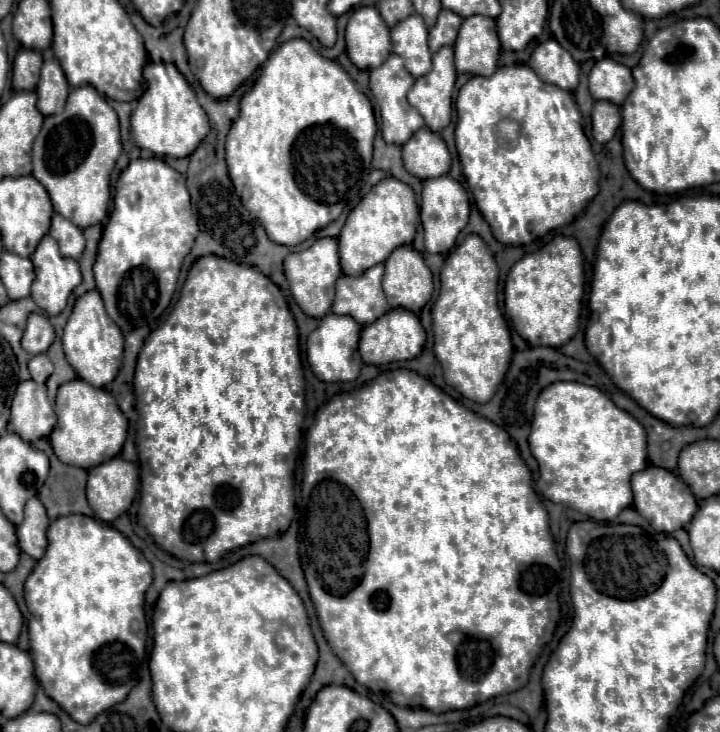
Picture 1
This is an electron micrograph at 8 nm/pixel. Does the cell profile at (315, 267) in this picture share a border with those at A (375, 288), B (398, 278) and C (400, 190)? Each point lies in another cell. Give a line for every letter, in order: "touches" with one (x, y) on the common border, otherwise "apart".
A: touches (334, 293)
B: apart
C: touches (338, 256)

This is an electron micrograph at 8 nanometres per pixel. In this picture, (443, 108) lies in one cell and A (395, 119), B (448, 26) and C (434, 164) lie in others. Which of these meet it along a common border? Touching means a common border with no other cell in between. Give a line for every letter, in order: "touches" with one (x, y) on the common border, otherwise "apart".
A: touches (413, 106)
B: touches (441, 47)
C: touches (432, 129)

